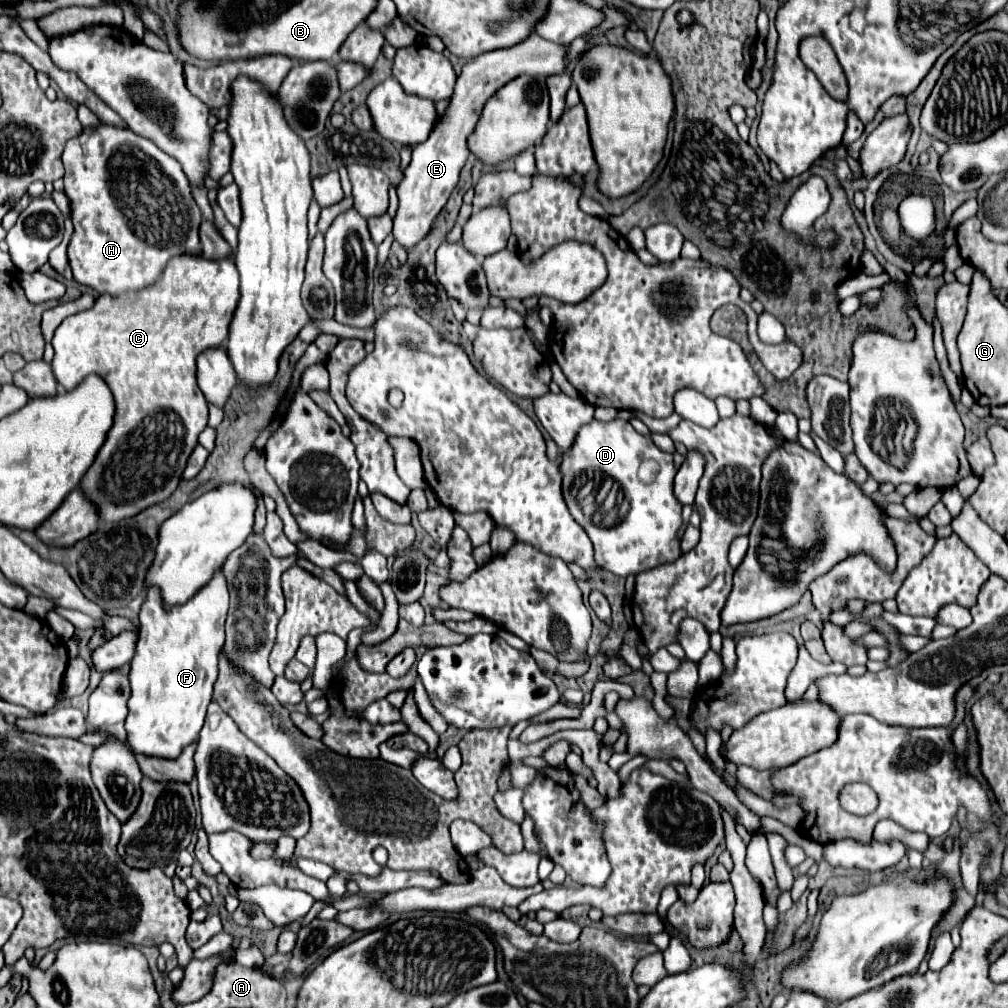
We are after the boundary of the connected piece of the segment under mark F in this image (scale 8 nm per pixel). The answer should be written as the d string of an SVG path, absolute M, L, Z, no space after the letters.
M218 571L212 577L212 581L206 587L202 587L188 603L172 607L170 611L162 609L158 589L148 591L144 605L140 609L140 639L130 669L132 695L128 699L128 717L126 717L126 733L128 733L126 741L136 755L178 759L182 749L198 739L198 733L204 725L206 707L212 699L212 685L218 677L218 653L224 643L226 613L228 613L228 587L222 571Z

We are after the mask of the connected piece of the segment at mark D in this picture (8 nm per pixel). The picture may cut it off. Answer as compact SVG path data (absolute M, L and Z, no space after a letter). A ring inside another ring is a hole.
M592 419L580 427L574 445L562 453L560 471L568 511L590 537L594 559L602 569L626 577L678 559L682 505L672 493L676 467L672 455L660 451L650 437L638 435L634 427L622 419L606 423ZM646 459L658 463L658 473L652 483L644 483L638 477L638 469ZM606 481L612 481L612 485L602 499L598 495Z

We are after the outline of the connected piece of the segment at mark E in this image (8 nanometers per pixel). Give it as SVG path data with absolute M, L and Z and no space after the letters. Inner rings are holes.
M530 35L530 39L524 39L522 43L516 43L508 49L490 51L486 55L478 55L470 63L464 65L454 95L450 99L450 107L442 115L442 119L436 123L430 137L416 145L412 149L412 161L404 171L404 179L398 185L398 211L394 217L394 241L400 243L400 247L408 253L412 251L430 231L436 215L446 205L452 189L458 183L460 169L470 157L468 149L468 135L472 135L486 101L508 81L512 81L518 75L532 75L532 77L548 77L564 71L564 55L566 47L546 41L538 35Z

